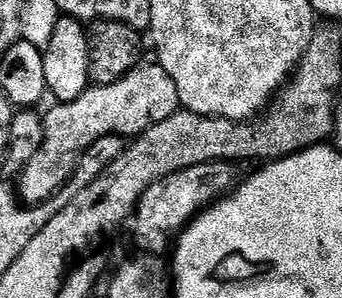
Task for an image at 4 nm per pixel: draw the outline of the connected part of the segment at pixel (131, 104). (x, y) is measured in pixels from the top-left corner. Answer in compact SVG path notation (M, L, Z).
M140 61L125 77L117 80L117 84L92 84L84 94L77 96L77 100L52 105L52 110L42 115L41 148L17 175L17 194L27 206L38 206L40 202L47 202L55 197L71 181L81 155L98 138L116 134L124 140L134 139L153 128L153 124L169 120L169 116L181 109L177 84L169 80L169 72L165 72L158 61L150 61Z

